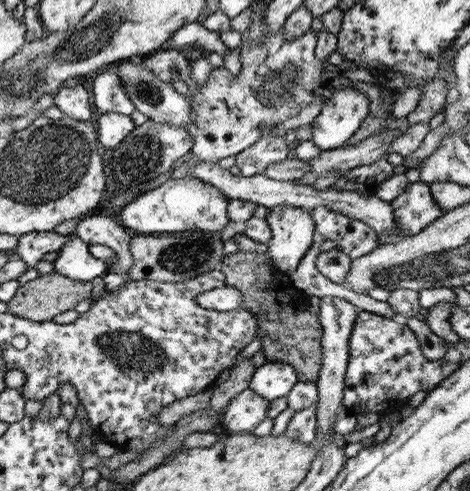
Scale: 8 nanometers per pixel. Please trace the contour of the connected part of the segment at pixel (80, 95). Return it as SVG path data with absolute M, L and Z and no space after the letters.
M77 85L73 88L61 88L54 97L54 106L57 106L64 116L70 116L80 121L90 123L92 105L90 93L86 86Z

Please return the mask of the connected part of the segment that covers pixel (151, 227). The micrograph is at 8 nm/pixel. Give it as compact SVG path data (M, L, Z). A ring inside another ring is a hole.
M193 177L180 180L169 179L162 186L155 187L142 196L132 200L120 210L120 224L134 234L150 235L152 232L184 233L186 231L202 231L220 234L228 224L228 207L230 199L211 184L206 184Z

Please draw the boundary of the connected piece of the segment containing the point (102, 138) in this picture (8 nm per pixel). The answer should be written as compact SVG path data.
M105 112L98 122L98 142L106 149L116 149L126 136L134 131L135 124L128 114Z

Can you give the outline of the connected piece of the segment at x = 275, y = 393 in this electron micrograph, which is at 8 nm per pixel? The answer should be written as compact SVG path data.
M268 362L256 367L249 387L268 401L286 397L298 382L293 366L285 362Z

